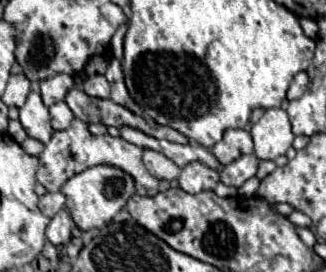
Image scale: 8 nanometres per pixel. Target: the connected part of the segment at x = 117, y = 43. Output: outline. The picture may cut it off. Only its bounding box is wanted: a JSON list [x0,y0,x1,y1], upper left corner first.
[111,26,125,58]

